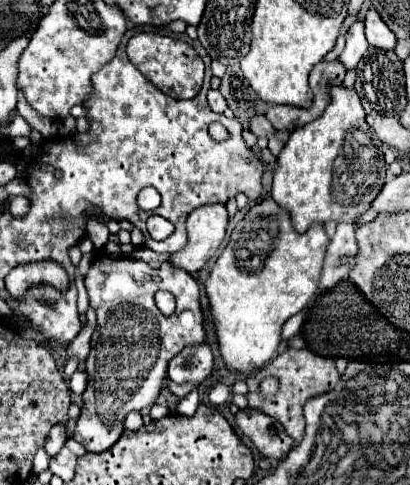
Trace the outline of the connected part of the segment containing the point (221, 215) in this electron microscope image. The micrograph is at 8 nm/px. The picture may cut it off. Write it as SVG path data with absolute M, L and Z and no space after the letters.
M207 204L187 218L187 246L173 254L169 262L189 274L201 272L221 246L227 230L227 210L223 204Z

